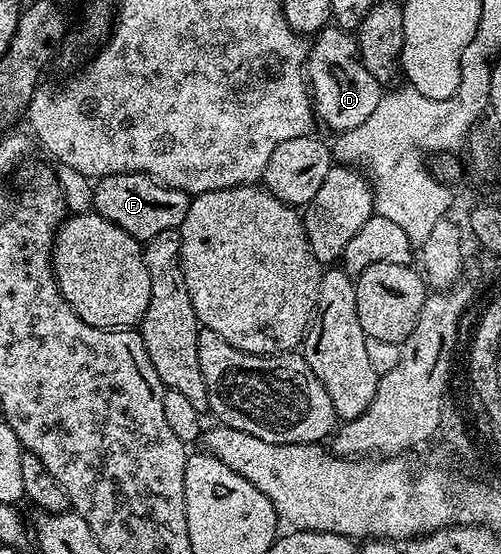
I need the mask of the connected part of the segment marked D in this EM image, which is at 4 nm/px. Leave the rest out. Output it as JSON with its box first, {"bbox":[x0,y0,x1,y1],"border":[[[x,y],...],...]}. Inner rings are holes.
{"bbox":[306,24,382,132],"border":[[[329,24],[311,39],[308,47],[306,77],[312,96],[314,113],[321,123],[325,122],[333,132],[357,128],[365,123],[382,93],[382,84],[366,68],[360,58],[357,39],[347,30]]]}

